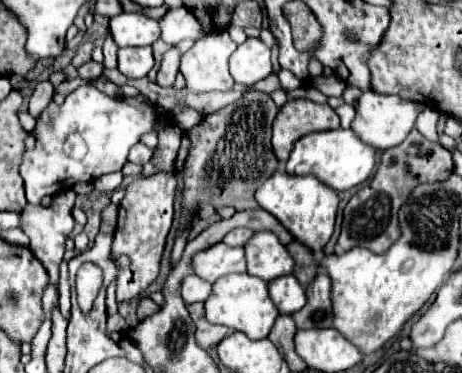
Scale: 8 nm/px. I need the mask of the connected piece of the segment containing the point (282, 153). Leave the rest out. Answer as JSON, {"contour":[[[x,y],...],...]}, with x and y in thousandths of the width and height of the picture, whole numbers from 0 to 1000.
{"contour":[[[667,265],[623,271],[597,308],[589,340],[589,394],[602,432],[619,432],[636,383],[680,351],[732,346],[736,319],[714,282],[688,282]]]}

